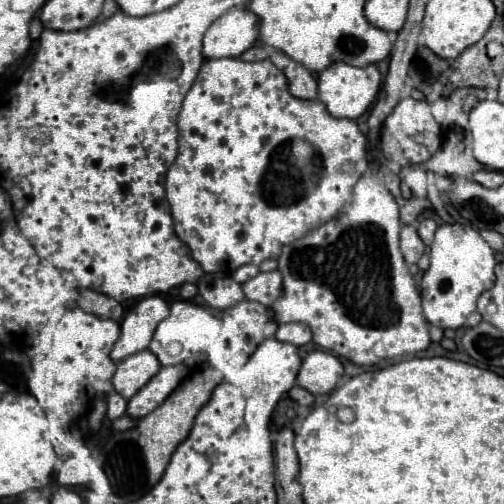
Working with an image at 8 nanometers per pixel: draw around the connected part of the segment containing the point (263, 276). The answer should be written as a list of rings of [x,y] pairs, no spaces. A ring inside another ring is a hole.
[[[278,271],[258,273],[250,281],[246,281],[242,289],[244,289],[246,299],[258,301],[262,305],[270,305],[282,295],[282,275]]]

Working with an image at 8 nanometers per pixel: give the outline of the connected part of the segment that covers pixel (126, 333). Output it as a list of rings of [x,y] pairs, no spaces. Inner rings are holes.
[[[159,294],[144,297],[120,323],[120,339],[112,347],[112,361],[122,361],[134,353],[148,349],[152,335],[162,319],[170,315],[170,307]]]

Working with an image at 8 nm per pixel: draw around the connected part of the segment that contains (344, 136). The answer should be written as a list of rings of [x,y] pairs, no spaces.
[[[238,57],[206,61],[182,103],[182,111],[178,117],[178,157],[166,173],[166,197],[172,209],[176,235],[188,245],[190,257],[200,263],[204,273],[214,273],[214,271],[232,273],[234,269],[246,263],[260,265],[264,259],[276,259],[282,251],[282,245],[290,245],[292,241],[304,237],[310,229],[316,229],[318,225],[324,225],[326,221],[334,219],[342,211],[344,203],[350,201],[354,183],[358,181],[358,177],[362,177],[368,171],[370,166],[366,145],[367,137],[360,131],[356,121],[332,117],[318,99],[308,101],[290,95],[286,75],[270,59],[256,61],[256,63],[246,63],[240,61]]]

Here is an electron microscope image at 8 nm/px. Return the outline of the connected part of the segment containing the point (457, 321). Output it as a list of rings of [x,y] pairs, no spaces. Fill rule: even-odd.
[[[462,223],[440,225],[430,245],[430,267],[428,271],[424,271],[420,281],[422,309],[426,321],[442,329],[460,329],[466,317],[476,311],[480,293],[494,285],[494,267],[494,251],[476,229]]]

